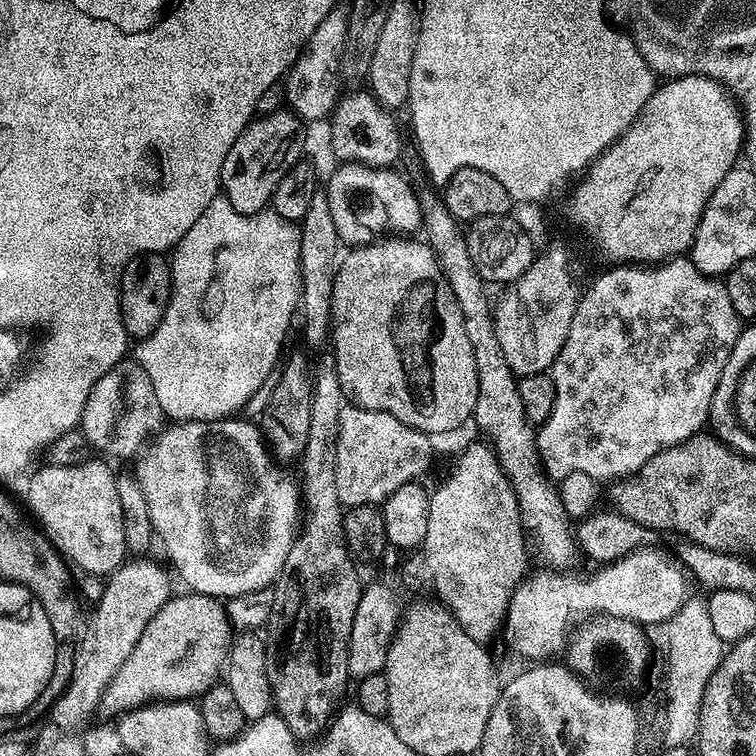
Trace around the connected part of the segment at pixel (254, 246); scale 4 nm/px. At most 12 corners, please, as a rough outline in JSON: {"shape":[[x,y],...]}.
{"shape":[[221,194],[171,249],[134,348],[169,421],[277,371],[300,230]]}

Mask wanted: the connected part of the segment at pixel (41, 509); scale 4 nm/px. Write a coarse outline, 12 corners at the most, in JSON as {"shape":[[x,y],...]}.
{"shape":[[49,463],[28,504],[69,565],[104,578],[128,543],[117,473]]}

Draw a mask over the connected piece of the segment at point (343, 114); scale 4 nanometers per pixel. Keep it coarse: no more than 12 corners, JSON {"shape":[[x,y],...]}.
{"shape":[[370,92],[341,97],[330,118],[337,161],[389,168],[398,124]]}

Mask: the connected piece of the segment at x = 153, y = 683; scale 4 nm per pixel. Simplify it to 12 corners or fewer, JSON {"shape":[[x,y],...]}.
{"shape":[[173,595],[100,700],[191,701],[234,639],[217,597]]}

